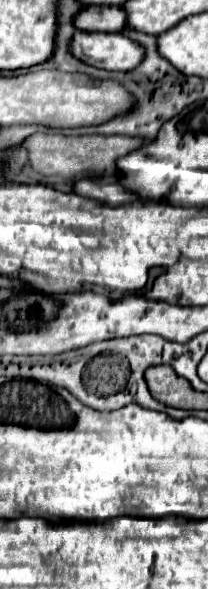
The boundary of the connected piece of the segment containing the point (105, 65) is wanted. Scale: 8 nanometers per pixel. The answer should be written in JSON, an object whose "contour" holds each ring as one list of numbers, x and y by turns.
{"contour":[[76,32,70,40,70,54,80,62,102,70,132,70,144,58,140,44,122,32]]}

